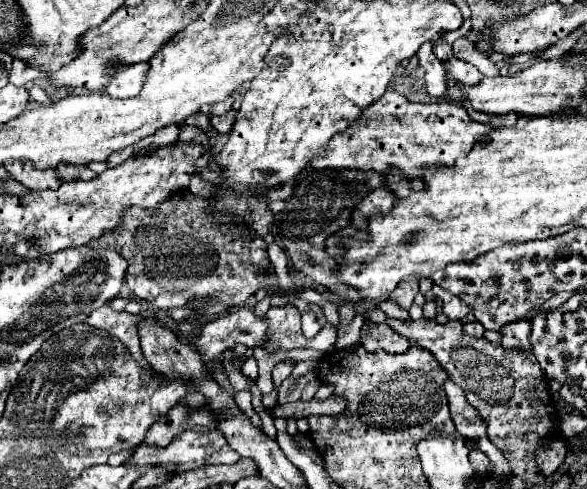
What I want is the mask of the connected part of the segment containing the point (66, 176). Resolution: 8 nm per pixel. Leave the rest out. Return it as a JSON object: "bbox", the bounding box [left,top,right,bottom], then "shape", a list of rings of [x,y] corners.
{"bbox":[58,165,96,181],"shape":[[[60,165],[58,167],[60,175],[64,181],[72,181],[72,179],[92,179],[96,173],[92,173],[88,169],[88,165]]]}

